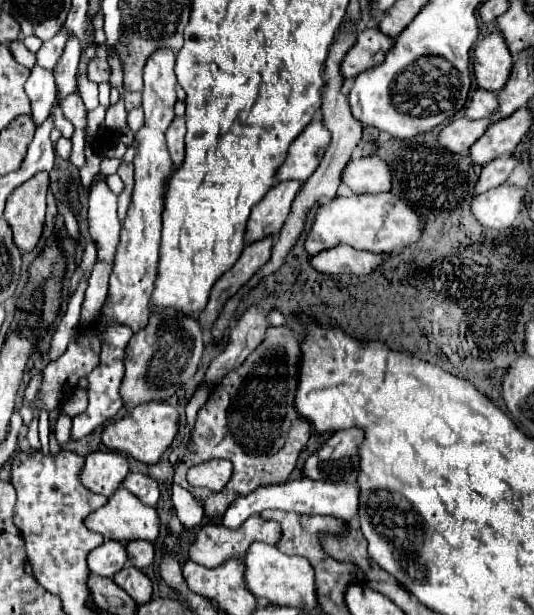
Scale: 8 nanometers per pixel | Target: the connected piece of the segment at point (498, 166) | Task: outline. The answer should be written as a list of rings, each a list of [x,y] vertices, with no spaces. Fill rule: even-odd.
[[[513,156],[497,158],[497,160],[489,162],[489,164],[483,168],[483,172],[481,172],[481,176],[479,176],[477,184],[475,184],[473,196],[479,196],[479,194],[483,194],[483,192],[487,192],[487,190],[491,190],[491,188],[501,186],[501,184],[509,178],[509,174],[513,172],[515,164],[517,164],[517,160],[515,160]]]

